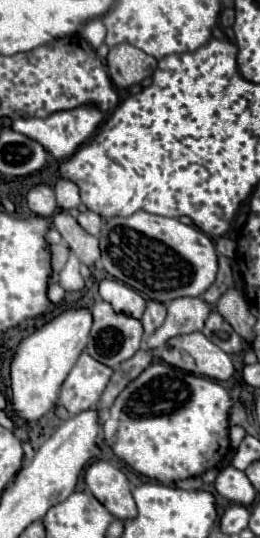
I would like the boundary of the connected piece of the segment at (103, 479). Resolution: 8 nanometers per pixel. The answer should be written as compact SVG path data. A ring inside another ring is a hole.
M97 460L85 472L85 482L91 494L119 520L129 520L137 516L133 506L133 494L127 476L111 466L109 462Z

